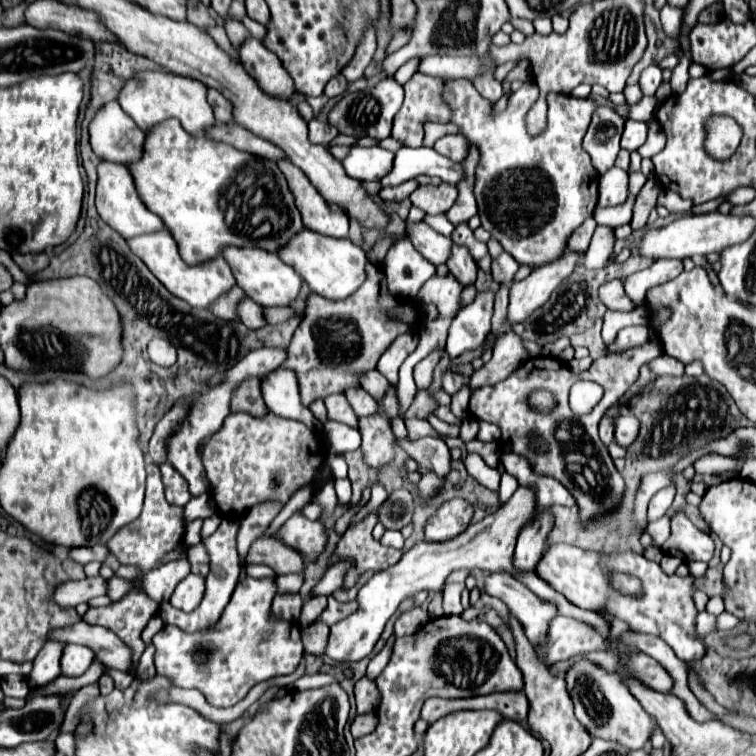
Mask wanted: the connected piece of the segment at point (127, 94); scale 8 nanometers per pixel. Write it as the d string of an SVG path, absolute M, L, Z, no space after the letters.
M142 71L134 75L130 83L122 87L118 103L124 109L124 113L136 121L136 125L142 131L148 131L156 123L170 117L176 117L182 123L182 127L192 135L204 135L204 131L216 123L212 107L206 101L206 85L196 79L172 75L166 71Z

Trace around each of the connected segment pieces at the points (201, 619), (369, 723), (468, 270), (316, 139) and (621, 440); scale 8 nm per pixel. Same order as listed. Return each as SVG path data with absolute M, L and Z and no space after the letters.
M222 519L216 533L210 535L208 539L204 539L204 545L210 553L210 573L206 577L206 593L204 593L204 599L202 599L200 607L196 611L184 613L184 611L174 609L170 603L162 603L158 613L164 619L164 623L178 625L184 631L198 631L198 629L206 629L206 627L214 625L220 619L222 611L226 609L226 605L230 601L230 595L232 595L236 583L238 583L238 575L240 575L240 561L238 561L238 553L236 553L238 523L240 523L238 519Z
M368 713L368 715L358 715L354 721L352 721L352 737L358 739L358 737L364 737L368 733L372 733L378 725L378 717L374 713Z
M454 245L452 255L450 255L446 265L450 269L450 275L454 275L458 279L458 283L462 283L462 287L474 285L474 281L476 281L476 263L470 257L468 249Z
M312 119L312 121L308 123L308 135L310 135L310 141L312 141L312 143L318 143L318 145L328 147L330 141L338 135L338 131L336 131L334 127L330 127L330 123Z
M624 413L616 419L616 427L614 427L614 439L620 447L630 447L630 443L634 443L634 439L638 437L638 419L632 413Z

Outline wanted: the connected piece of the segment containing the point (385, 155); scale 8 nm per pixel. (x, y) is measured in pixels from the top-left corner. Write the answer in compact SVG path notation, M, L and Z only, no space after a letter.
M352 147L350 149L350 155L342 161L346 173L358 181L380 181L384 175L390 173L390 167L392 167L392 161L394 161L394 153L392 151L386 151L382 147Z

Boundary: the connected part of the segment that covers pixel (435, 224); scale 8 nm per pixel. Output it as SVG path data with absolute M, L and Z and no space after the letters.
M434 215L434 217L424 217L424 223L428 223L434 231L440 231L440 233L452 233L454 231L454 225L446 219L446 215Z

